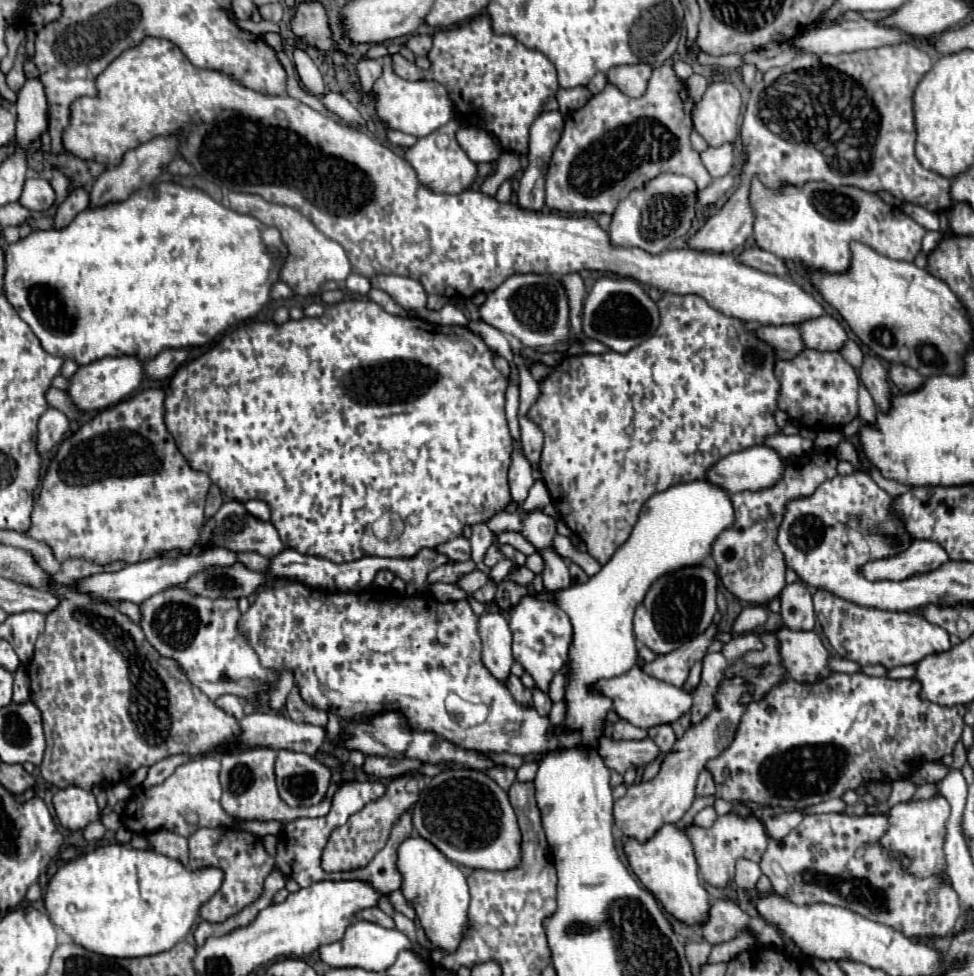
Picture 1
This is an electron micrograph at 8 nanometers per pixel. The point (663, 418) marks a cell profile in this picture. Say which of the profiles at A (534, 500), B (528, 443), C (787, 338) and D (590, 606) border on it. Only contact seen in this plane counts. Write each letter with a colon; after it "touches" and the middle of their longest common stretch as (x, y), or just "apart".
A: touches (546, 488)
B: touches (543, 438)
C: touches (764, 341)
D: touches (640, 512)

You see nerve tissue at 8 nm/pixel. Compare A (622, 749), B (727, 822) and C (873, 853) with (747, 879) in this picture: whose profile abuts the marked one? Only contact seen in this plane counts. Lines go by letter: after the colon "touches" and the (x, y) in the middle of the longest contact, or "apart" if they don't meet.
A: apart
B: touches (737, 862)
C: touches (760, 869)

